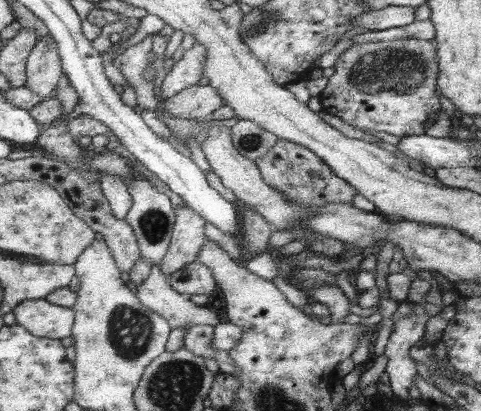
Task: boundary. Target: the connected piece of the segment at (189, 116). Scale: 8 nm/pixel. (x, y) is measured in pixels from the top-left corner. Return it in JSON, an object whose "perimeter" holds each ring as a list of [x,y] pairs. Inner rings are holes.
{"perimeter":[[[195,85],[182,90],[164,102],[164,110],[180,119],[206,121],[210,115],[225,106],[225,101],[214,86]]]}

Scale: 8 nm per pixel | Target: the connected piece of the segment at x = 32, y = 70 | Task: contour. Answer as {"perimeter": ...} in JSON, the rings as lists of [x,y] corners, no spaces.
{"perimeter":[[[45,37],[38,42],[29,56],[27,64],[28,83],[33,92],[40,94],[44,100],[51,98],[51,92],[58,88],[64,69],[58,44],[53,37]]]}

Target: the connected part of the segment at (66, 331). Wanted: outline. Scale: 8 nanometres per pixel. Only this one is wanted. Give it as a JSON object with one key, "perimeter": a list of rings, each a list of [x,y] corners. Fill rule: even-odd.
{"perimeter":[[[47,299],[26,300],[12,312],[16,323],[41,338],[59,339],[72,336],[77,313],[73,308],[57,306]]]}

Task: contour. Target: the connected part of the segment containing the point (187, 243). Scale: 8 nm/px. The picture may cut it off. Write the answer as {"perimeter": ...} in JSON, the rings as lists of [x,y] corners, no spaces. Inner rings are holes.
{"perimeter":[[[183,200],[183,205],[176,208],[176,223],[169,252],[159,268],[169,276],[189,264],[198,261],[207,236],[205,226],[208,220],[196,213]]]}

